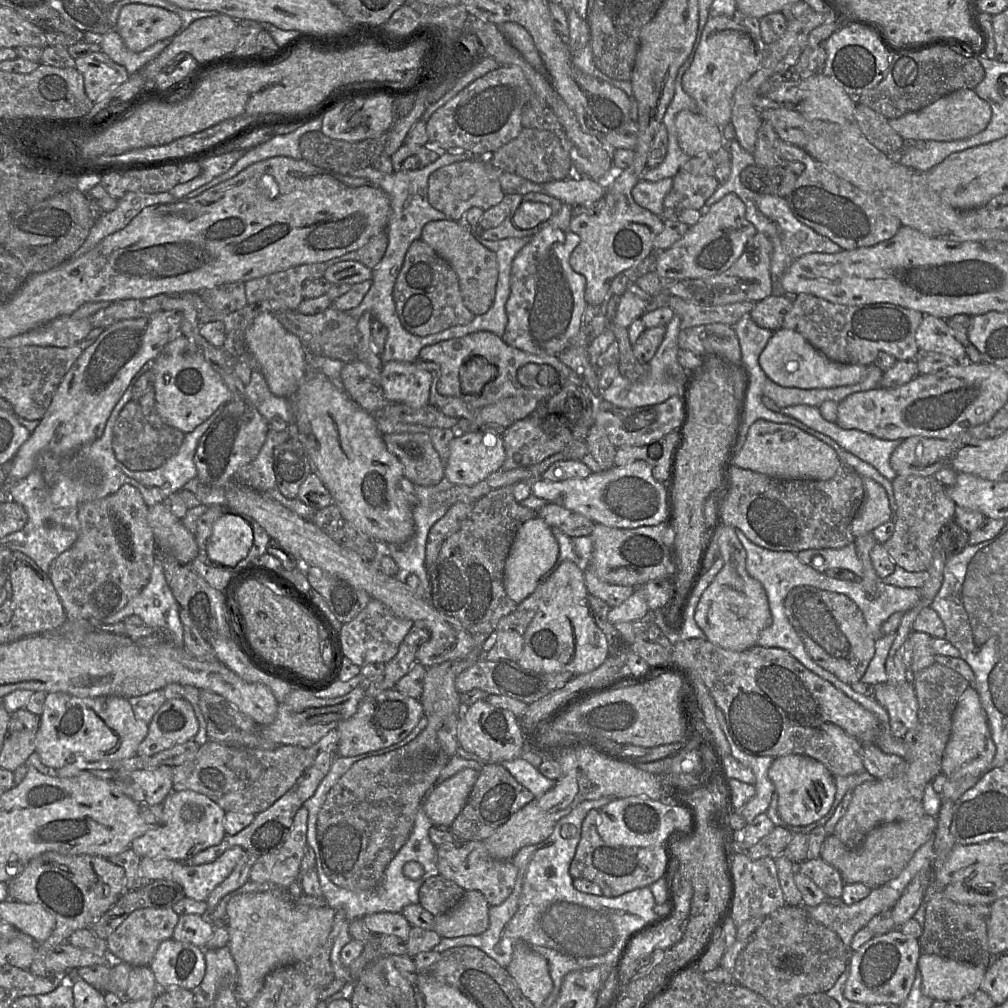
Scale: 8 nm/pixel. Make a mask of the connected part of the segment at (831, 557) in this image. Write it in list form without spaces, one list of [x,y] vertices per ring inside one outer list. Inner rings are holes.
[[[855,542],[839,549],[807,549],[797,553],[798,559],[818,572],[842,568],[852,571],[857,578],[862,578],[863,565],[857,556]]]

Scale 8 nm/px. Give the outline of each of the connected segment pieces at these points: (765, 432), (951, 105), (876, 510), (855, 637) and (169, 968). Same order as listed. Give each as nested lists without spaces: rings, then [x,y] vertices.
[[[756,420],[750,427],[746,441],[737,452],[734,465],[769,477],[793,480],[829,480],[842,463],[836,451],[826,443],[791,424]]]
[[[960,89],[918,111],[889,119],[889,124],[906,142],[953,141],[982,132],[988,126],[991,116],[989,103],[972,89]]]
[[[863,477],[863,487],[863,503],[851,525],[851,531],[855,538],[872,533],[878,526],[893,520],[885,488],[868,477]]]
[[[798,586],[786,596],[784,610],[807,653],[817,665],[848,685],[860,681],[874,657],[875,639],[854,601],[844,594],[813,586]]]
[[[163,941],[149,967],[160,991],[171,988],[197,989],[205,975],[205,950],[189,942]]]

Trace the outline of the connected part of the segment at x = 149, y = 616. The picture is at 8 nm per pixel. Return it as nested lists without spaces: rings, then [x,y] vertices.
[[[156,546],[156,557],[155,563],[153,565],[150,578],[148,583],[142,588],[142,590],[133,597],[121,610],[116,612],[113,615],[105,617],[101,620],[89,619],[88,622],[94,625],[111,625],[118,622],[121,622],[126,617],[131,615],[136,615],[140,617],[143,621],[143,624],[146,626],[159,628],[167,633],[167,641],[173,645],[184,647],[183,642],[183,626],[179,618],[180,606],[176,601],[173,593],[165,579],[163,566],[157,560],[157,546]]]

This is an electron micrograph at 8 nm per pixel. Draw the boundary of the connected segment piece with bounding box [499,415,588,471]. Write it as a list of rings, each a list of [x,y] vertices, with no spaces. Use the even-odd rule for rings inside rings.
[[[529,416],[516,421],[513,425],[506,428],[502,439],[506,452],[506,460],[499,471],[507,471],[520,467],[530,467],[543,460],[561,452],[568,455],[570,460],[581,460],[587,453],[587,444],[585,440],[576,440],[572,436],[569,423],[563,421],[563,430],[558,436],[547,435],[536,416]]]

